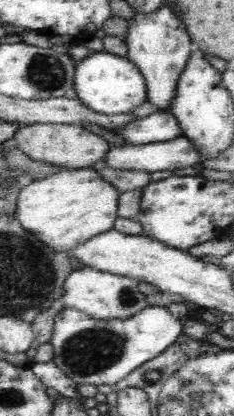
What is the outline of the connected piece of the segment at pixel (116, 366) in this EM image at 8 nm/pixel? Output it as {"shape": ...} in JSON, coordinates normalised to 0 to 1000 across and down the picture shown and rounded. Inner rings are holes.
{"shape":[[[705,736],[628,738],[556,764],[483,772],[406,767],[350,748],[278,738],[235,760],[222,815],[209,825],[222,827],[235,849],[226,870],[333,925],[479,928],[543,906],[560,892],[577,892],[585,882],[688,853],[705,839],[748,825],[782,800],[778,781],[778,769],[756,767]]]}

